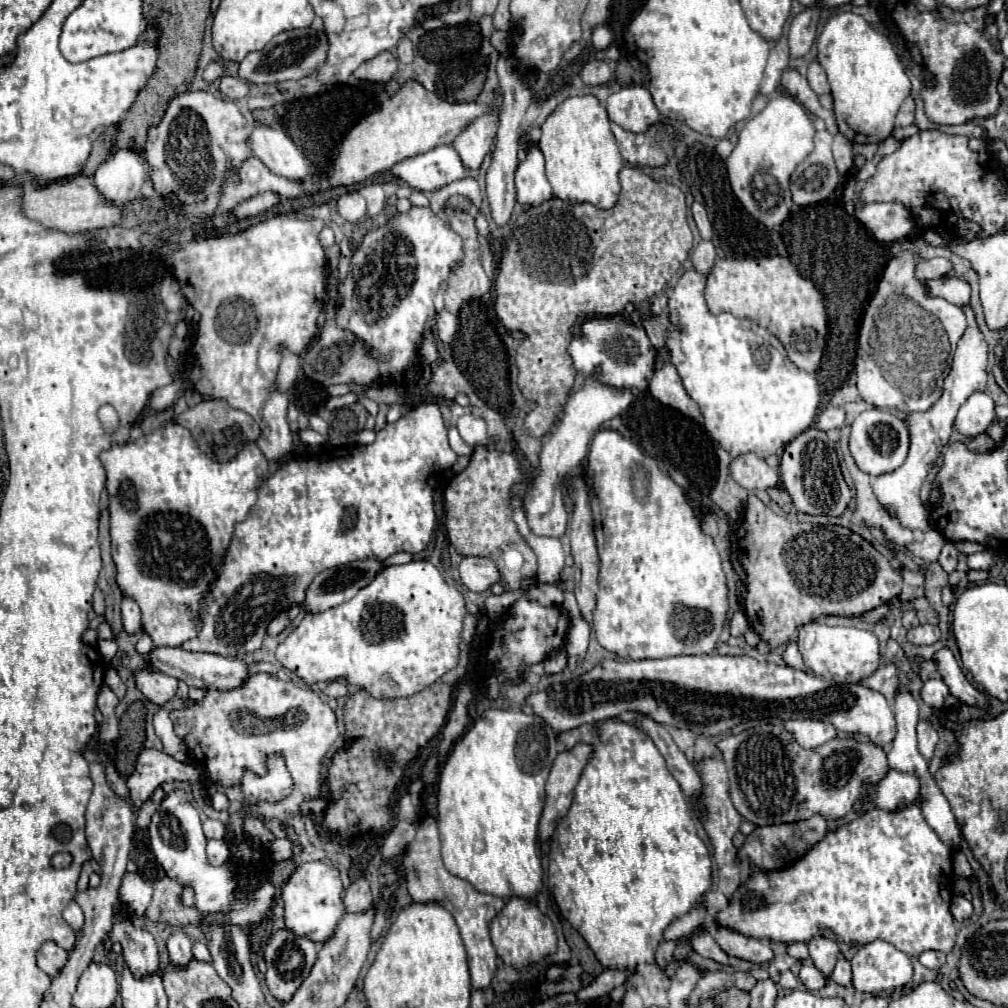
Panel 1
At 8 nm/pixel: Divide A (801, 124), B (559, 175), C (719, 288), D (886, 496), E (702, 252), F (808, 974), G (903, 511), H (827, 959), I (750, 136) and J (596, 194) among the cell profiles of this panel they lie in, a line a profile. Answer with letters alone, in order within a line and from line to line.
A I
B J
C
D G
E
F
H

